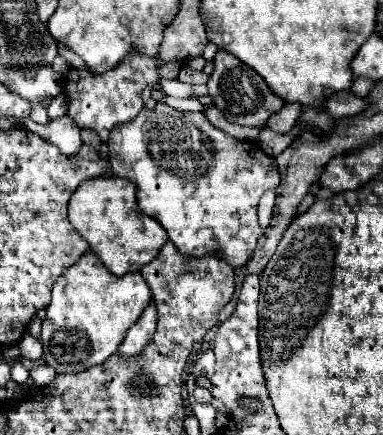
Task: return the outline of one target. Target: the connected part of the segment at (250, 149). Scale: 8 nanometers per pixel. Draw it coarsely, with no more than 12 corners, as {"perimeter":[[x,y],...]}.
{"perimeter":[[164,102],[108,140],[182,256],[244,266],[274,158]]}

